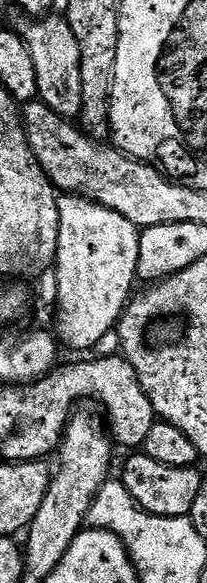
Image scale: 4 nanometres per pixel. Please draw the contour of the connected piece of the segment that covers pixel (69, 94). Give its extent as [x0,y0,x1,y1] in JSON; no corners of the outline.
[18,16,82,116]

